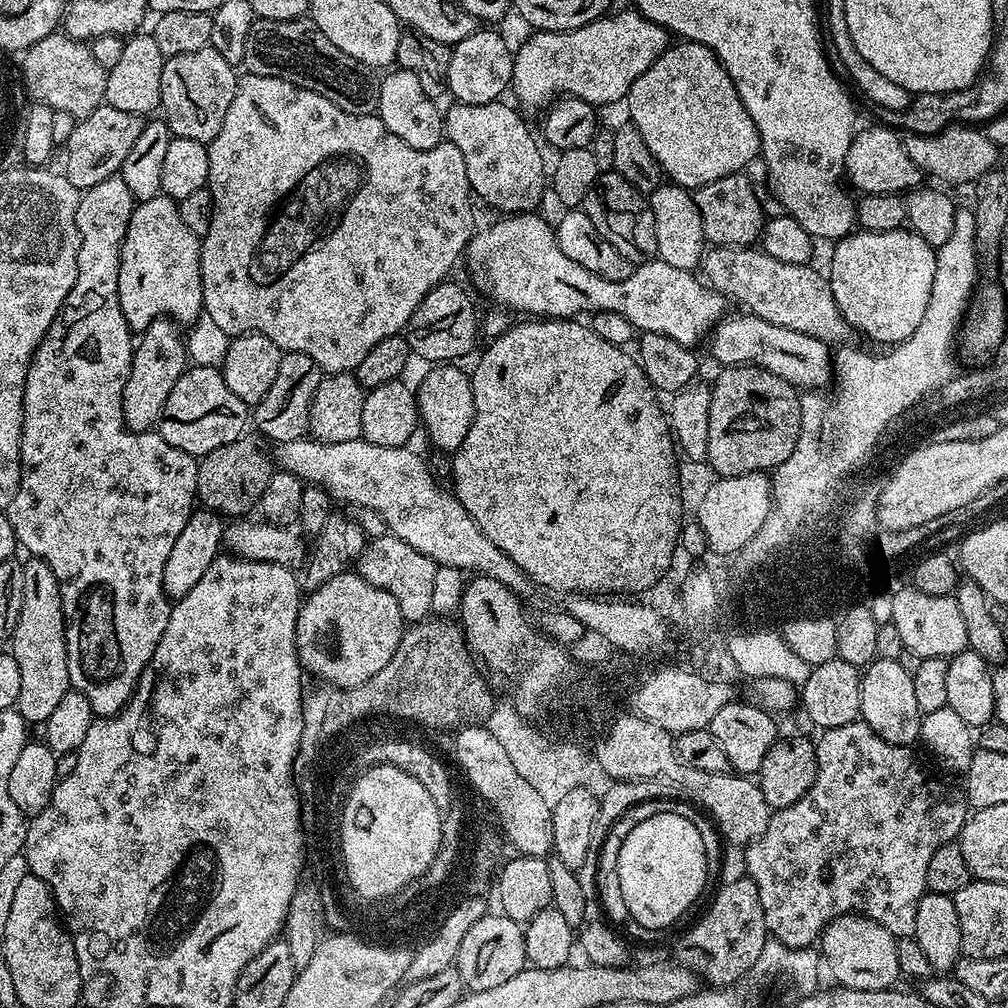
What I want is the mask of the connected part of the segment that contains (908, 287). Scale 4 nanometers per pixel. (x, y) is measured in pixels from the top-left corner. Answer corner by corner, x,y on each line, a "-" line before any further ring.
907,227
885,232
856,230
835,241
833,248
836,249
826,267
826,275
830,290
834,290
834,302
838,302
838,310
842,310
842,318
846,318
848,325
876,344
888,344
884,346
895,346
914,336
930,302
937,249
930,247
926,238

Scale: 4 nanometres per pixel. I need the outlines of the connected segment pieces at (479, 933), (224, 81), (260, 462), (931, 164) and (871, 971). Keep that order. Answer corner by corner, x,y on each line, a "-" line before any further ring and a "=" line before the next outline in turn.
489,914
474,922
466,938
462,938
462,946
458,946
454,967
458,970
465,989
483,992
494,986
511,985
515,975
526,967
527,958
524,928
509,916
=
211,46
193,50
190,54
167,57
162,66
160,108
162,119
173,137
190,138
202,145
213,140
218,130
222,130
222,122
226,122
230,102
234,102
237,79
237,69
=
241,438
226,446
218,446
218,450
210,450
199,457
196,465
196,498
203,507
211,512
219,512
224,518
244,518
248,512
257,507
262,498
262,490
266,490
266,482
270,482
274,471
271,459
264,457
264,452
249,438
=
976,126
956,127
946,127
932,136
905,135
903,137
904,149
906,154
910,154
910,162
914,162
914,166
918,166
921,173
928,175
929,172
934,179
945,180
948,184
969,184
969,186
972,186
976,184
980,177
997,167
996,156
998,156
998,150
994,146
994,142
990,142
987,131
981,130
=
845,914
834,916
825,924
820,933
818,948
823,963
824,960
828,963
828,968
836,979
833,981
839,987
883,992
891,989
895,980
901,979
896,941
897,937
892,936
890,930
886,930
886,926
876,920
863,914

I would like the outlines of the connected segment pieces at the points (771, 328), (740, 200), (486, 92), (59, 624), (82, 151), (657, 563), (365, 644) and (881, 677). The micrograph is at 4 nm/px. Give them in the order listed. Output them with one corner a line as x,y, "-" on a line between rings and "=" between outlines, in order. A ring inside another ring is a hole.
725,315
707,337
706,345
708,344
713,358
717,360
717,365
755,364
758,368
770,370
770,374
778,374
778,378
782,378
797,390
824,390
833,383
834,356
829,345
822,343
818,338
798,334
798,330
774,326
774,322
766,322
757,316
739,315
=
737,174
718,178
695,189
698,214
702,214
702,230
709,245
722,248
751,248
759,241
760,233
764,231
766,213
746,177
747,175
=
484,26
475,32
471,32
462,42
451,45
452,57
448,67
447,91
452,92
452,100
462,104
489,104
503,97
503,92
509,91
512,82
512,61
514,59
513,49
508,49
508,44
496,32
491,32
491,27
=
28,558
23,561
23,566
22,614
18,614
18,626
14,626
14,634
10,637
10,651
18,662
18,678
22,681
22,687
18,689
18,702
15,709
20,713
25,724
43,726
50,718
50,713
58,707
58,702
62,702
62,698
66,698
66,694
70,690
62,594
58,586
58,578
54,578
54,570
50,570
50,566
45,560
=
105,103
88,116
79,117
74,126
74,134
70,134
68,143
62,148
62,152
64,152
63,175
67,176
69,182
78,190
89,188
106,178
117,175
122,162
126,162
126,154
130,154
134,142
138,142
138,134
142,134
145,123
145,117
138,114
126,114
126,110
114,110
114,106
=
528,318
525,324
513,323
507,328
501,336
495,337
491,341
492,344
480,356
480,361
476,364
476,369
471,369
472,389
474,390
474,418
470,430
466,434
466,438
462,442
462,446
457,448
452,460
452,484
451,491
454,493
460,505
464,507
470,514
470,518
474,518
474,522
482,530
482,534
486,534
486,538
490,538
490,542
494,542
494,546
498,546
498,550
502,550
510,558
514,558
514,562
518,562
518,566
525,574
529,576
533,584
541,589
549,588
552,592
564,592
563,594
587,594
597,598
612,598
617,594
628,594
624,592
644,592
647,588
652,588
660,580
660,575
666,573
672,566
672,555
676,549
676,539
680,537
680,518
682,515
682,501
680,498
680,478
678,475
678,448
674,443
674,437
670,427
669,417
660,409
658,393
652,387
652,383
646,378
646,374
640,368
640,362
636,359
631,351
625,350
619,344
611,344
606,342
606,338
598,338
598,334
594,334
594,330
587,323
577,322
572,318
=
345,570
330,578
322,586
311,589
303,597
296,619
296,657
305,673
313,672
320,680
329,680
332,686
345,689
374,678
386,662
398,650
398,642
404,637
406,621
394,594
366,582
355,570
=
875,659
863,669
860,685
862,686
862,706
860,719
882,738
891,744
912,746
917,743
922,717
914,694
913,675
899,665
898,660

